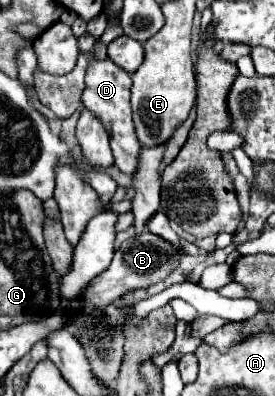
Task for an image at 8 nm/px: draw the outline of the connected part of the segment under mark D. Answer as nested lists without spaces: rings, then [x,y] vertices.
[[[83,34],[79,38],[79,48],[83,54],[89,56],[87,76],[85,76],[85,90],[83,90],[83,106],[89,108],[107,128],[111,138],[111,150],[115,156],[115,166],[125,172],[127,176],[133,176],[137,172],[137,154],[141,154],[141,144],[137,142],[133,120],[131,120],[131,74],[121,70],[117,64],[113,64],[111,58],[97,58],[93,52],[95,38],[91,34]]]

